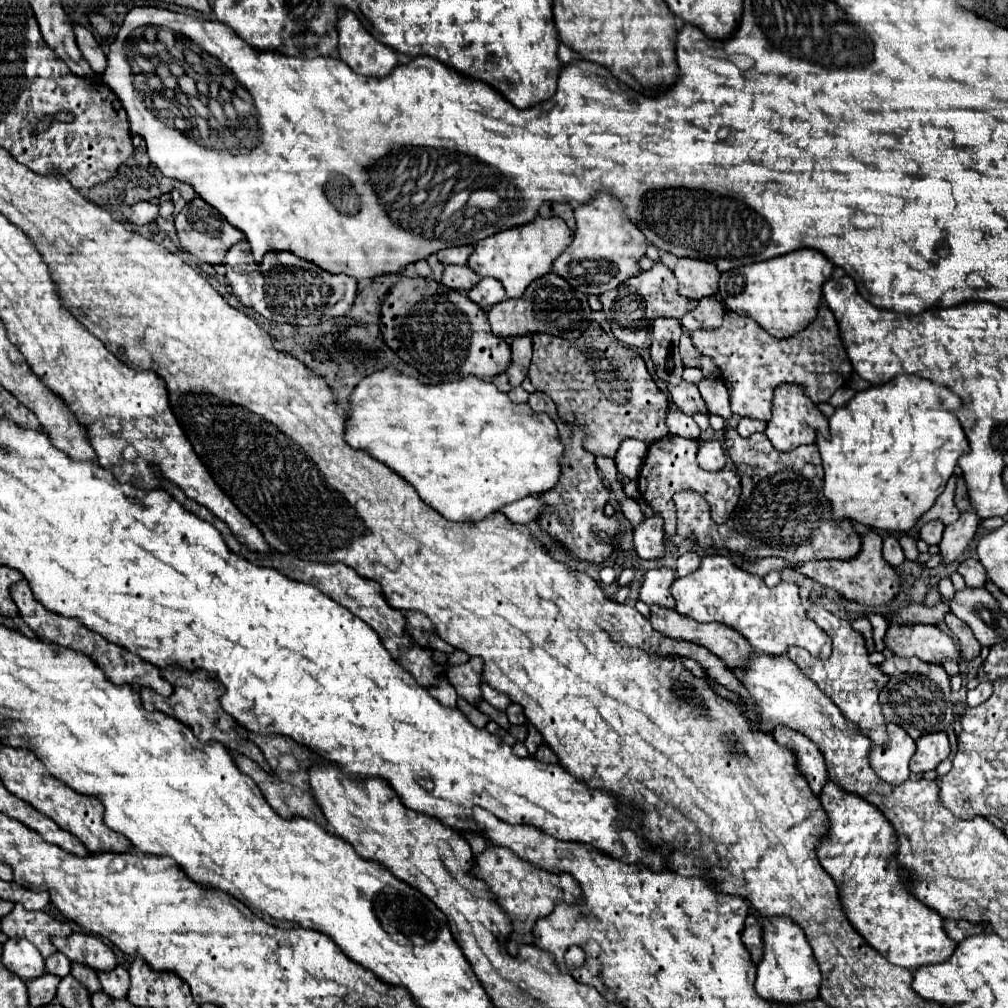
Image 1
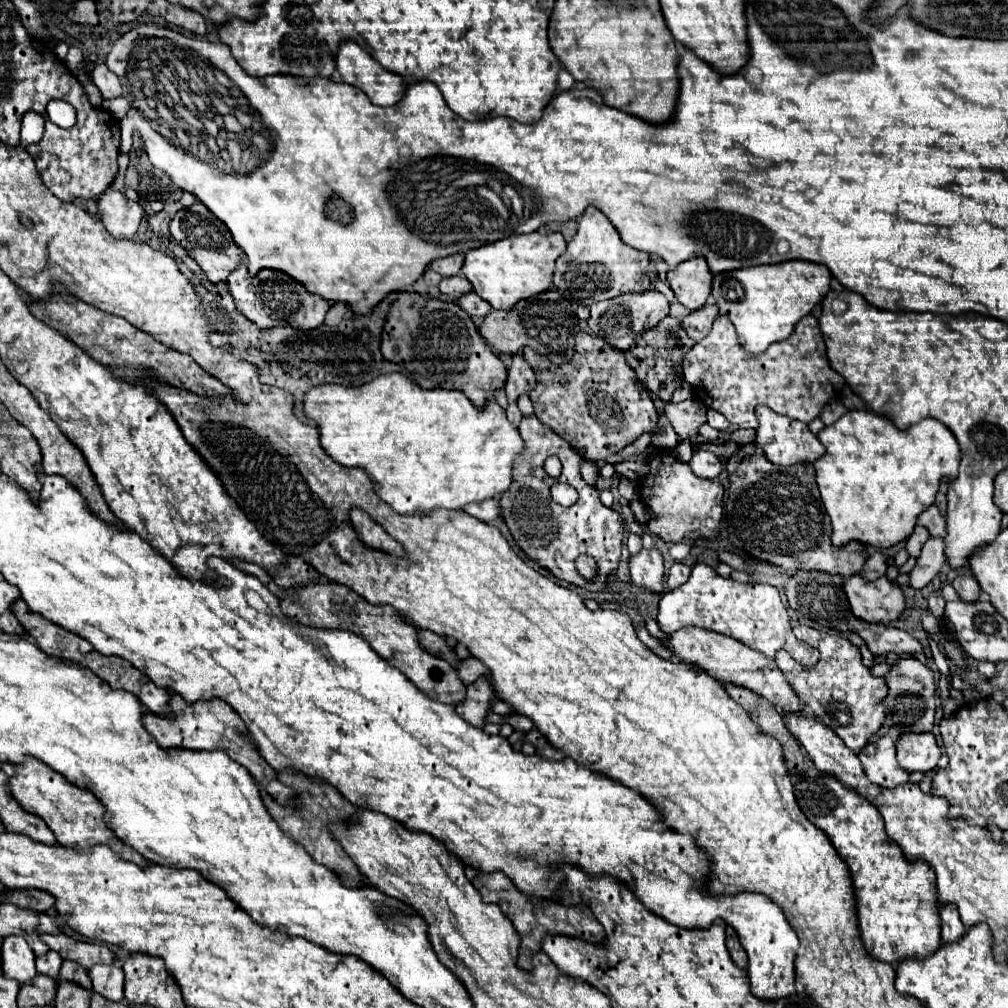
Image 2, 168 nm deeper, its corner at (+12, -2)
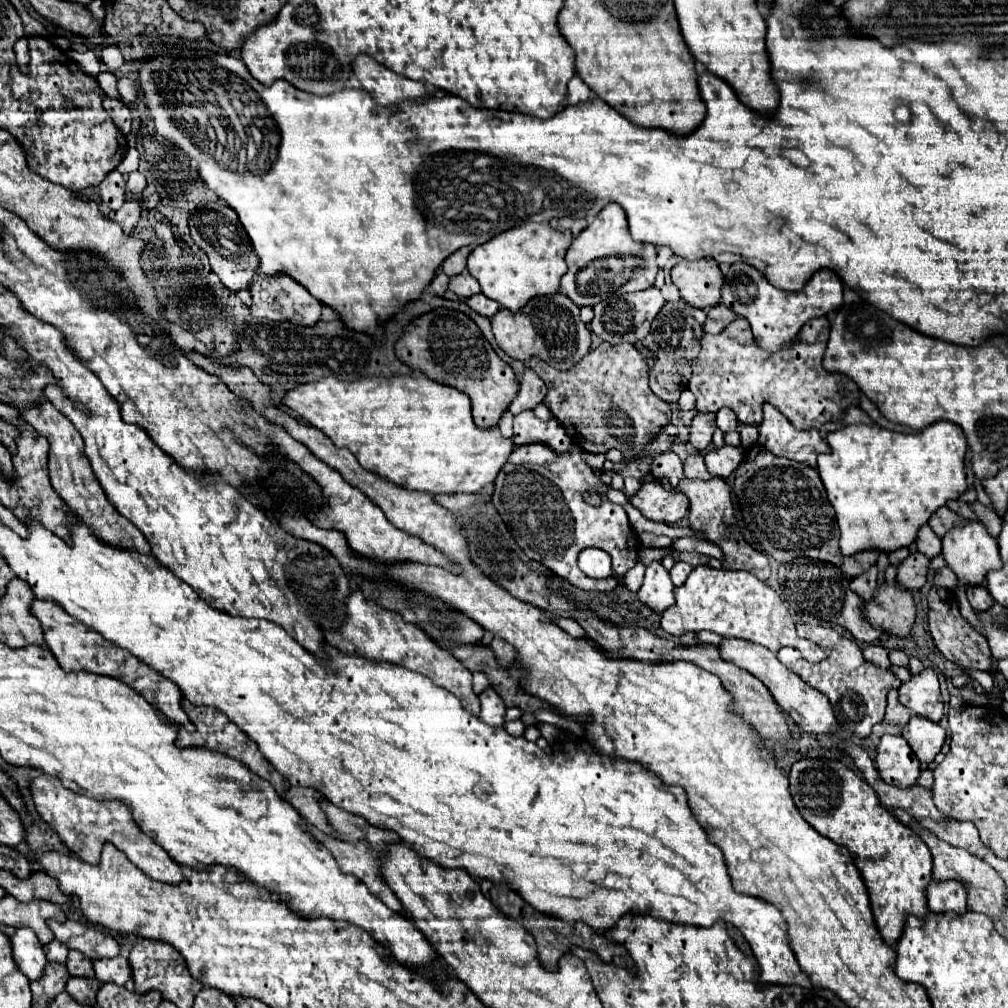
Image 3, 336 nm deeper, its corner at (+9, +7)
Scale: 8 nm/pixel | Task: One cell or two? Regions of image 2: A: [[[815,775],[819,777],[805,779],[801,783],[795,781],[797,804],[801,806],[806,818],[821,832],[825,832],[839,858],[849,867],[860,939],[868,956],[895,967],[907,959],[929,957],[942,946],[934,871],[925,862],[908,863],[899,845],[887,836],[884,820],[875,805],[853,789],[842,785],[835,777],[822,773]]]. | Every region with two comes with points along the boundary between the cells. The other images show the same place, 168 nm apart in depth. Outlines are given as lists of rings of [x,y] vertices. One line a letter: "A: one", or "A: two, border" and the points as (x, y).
A: one

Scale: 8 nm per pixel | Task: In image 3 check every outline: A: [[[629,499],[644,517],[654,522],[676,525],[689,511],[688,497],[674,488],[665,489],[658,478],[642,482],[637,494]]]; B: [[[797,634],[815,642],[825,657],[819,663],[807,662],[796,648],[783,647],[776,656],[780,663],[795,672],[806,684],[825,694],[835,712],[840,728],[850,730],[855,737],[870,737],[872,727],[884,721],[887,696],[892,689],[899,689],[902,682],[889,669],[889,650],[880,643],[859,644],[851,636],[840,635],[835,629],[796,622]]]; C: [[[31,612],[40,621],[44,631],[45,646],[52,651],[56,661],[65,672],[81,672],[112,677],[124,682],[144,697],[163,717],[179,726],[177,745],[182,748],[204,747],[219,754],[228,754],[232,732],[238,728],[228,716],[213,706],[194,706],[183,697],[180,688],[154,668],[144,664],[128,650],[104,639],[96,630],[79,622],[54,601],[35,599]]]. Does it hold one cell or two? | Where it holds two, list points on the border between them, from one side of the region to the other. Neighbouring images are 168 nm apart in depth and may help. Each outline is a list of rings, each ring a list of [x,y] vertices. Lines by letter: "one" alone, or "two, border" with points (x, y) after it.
A: one
B: two, border (862, 646), (862, 654), (868, 661), (888, 669)
C: two, border (183, 697), (180, 705), (195, 729), (188, 731), (182, 726), (179, 727)

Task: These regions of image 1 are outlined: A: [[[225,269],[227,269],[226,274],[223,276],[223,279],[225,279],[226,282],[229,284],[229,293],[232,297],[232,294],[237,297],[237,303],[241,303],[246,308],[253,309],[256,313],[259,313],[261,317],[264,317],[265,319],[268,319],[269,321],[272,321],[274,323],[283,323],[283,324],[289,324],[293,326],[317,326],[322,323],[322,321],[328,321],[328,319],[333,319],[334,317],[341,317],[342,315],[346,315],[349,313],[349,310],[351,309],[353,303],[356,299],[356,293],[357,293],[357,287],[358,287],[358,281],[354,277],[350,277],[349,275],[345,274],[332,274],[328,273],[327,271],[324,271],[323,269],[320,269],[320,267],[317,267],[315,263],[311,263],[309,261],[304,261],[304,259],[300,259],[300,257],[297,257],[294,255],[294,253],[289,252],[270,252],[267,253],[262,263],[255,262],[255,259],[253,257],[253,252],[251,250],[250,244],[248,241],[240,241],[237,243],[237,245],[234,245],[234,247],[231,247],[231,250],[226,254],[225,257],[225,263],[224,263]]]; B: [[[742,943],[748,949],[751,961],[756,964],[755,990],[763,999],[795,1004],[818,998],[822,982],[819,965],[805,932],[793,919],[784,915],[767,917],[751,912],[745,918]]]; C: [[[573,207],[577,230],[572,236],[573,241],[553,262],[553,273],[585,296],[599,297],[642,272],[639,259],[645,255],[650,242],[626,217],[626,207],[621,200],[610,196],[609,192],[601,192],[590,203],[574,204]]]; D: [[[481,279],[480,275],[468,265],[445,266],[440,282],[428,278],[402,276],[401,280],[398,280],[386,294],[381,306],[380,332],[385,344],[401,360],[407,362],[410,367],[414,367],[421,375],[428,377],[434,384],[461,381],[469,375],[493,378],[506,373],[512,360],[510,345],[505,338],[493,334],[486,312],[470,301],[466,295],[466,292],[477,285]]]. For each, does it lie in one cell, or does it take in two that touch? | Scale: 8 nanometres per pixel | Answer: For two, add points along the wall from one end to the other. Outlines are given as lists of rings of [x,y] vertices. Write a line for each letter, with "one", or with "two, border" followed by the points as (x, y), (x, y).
A: one
B: two, border (755, 913), (755, 918), (761, 929), (762, 947), (760, 960), (757, 964)
C: one
D: two, border (439, 282), (455, 290), (465, 292)

